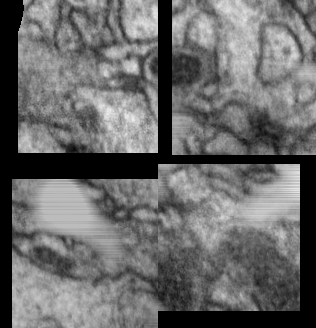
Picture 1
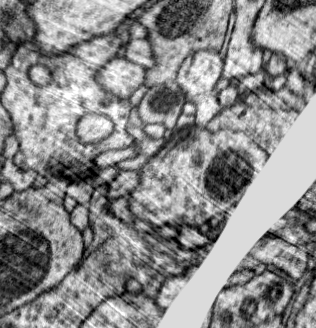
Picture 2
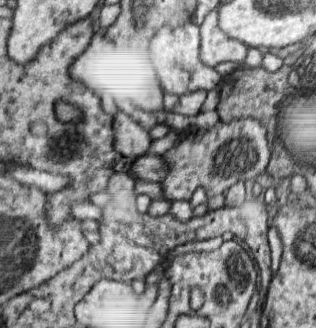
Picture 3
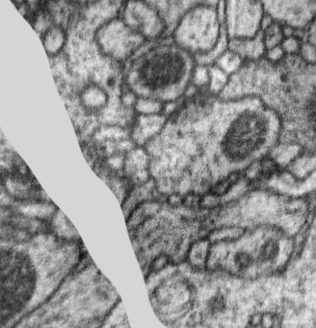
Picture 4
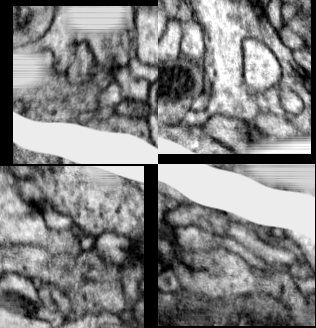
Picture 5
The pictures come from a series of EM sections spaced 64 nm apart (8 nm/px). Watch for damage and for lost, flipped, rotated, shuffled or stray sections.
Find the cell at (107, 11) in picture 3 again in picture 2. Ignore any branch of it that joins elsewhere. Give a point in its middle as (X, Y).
(141, 55)

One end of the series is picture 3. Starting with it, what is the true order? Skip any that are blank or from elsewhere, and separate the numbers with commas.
3, 2, 4, 1, 5

